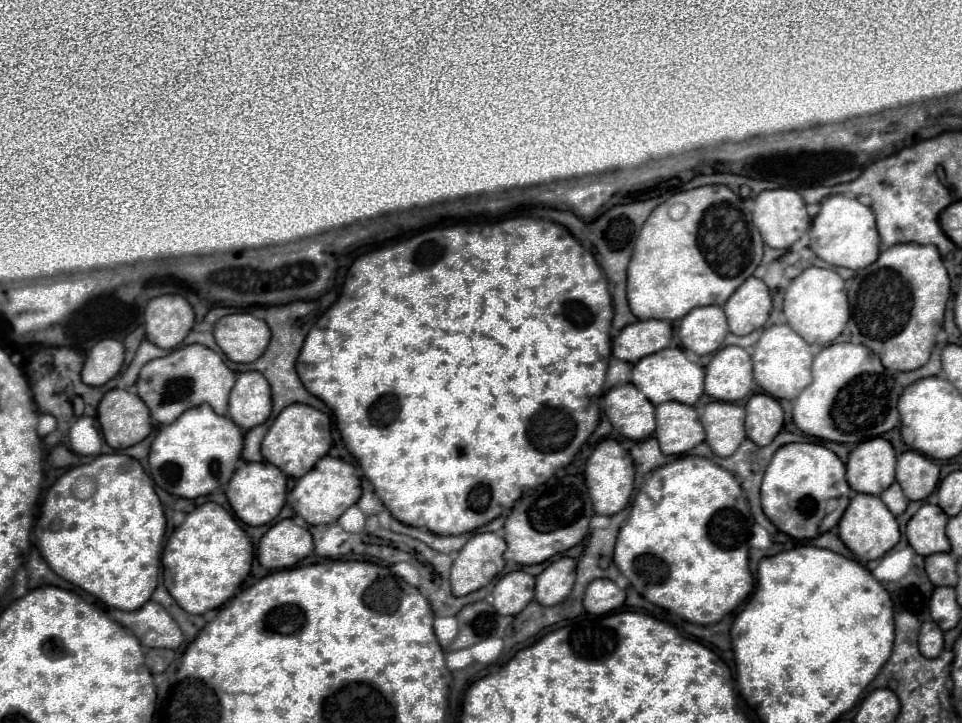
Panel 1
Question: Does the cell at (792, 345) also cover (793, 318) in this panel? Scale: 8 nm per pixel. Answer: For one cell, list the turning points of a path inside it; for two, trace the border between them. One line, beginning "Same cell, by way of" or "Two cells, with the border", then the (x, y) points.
Two cells, with the border (752, 359), (754, 345), (762, 337), (762, 331), (766, 327), (772, 327), (772, 325), (789, 325), (808, 343)

